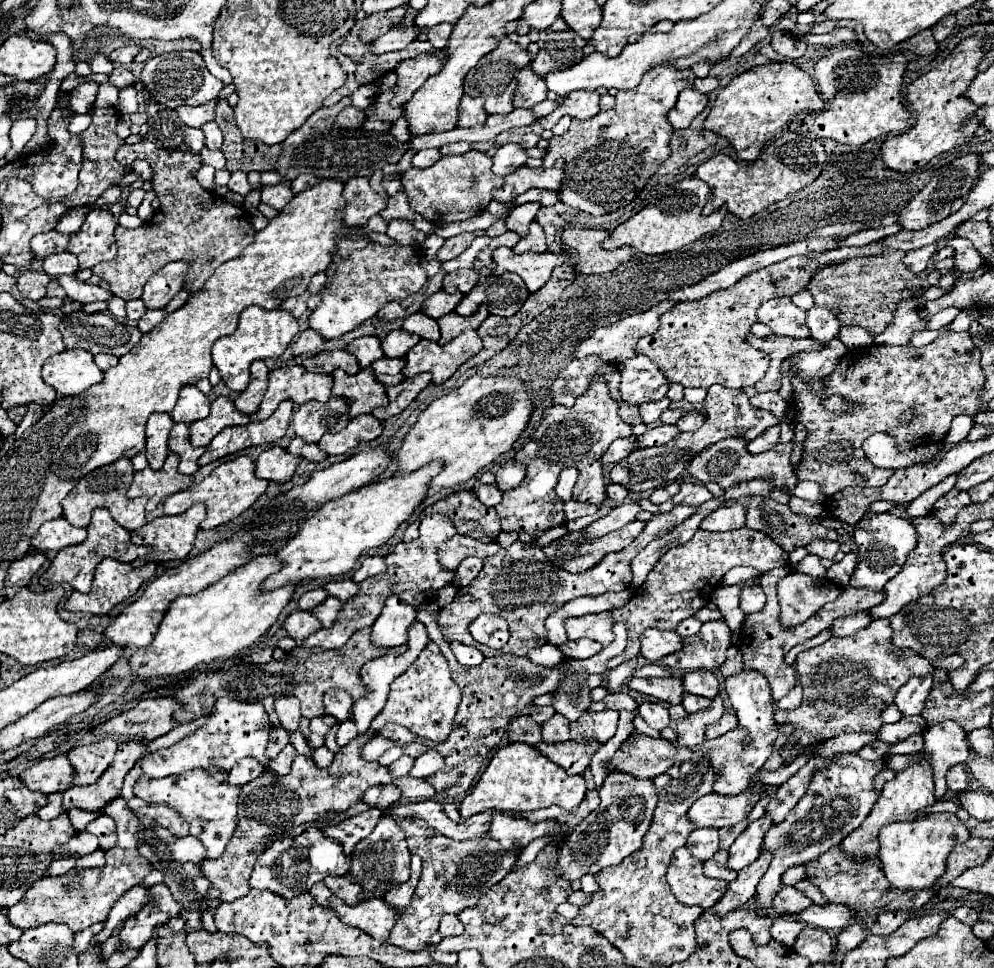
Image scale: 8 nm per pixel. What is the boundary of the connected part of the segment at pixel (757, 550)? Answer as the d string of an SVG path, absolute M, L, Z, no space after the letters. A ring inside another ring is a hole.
M746 526L730 532L706 532L698 530L690 542L668 550L648 572L646 582L636 590L632 600L620 610L612 610L614 620L626 622L628 646L626 650L610 660L608 668L614 668L626 660L632 660L640 654L640 634L646 628L674 630L680 620L694 616L694 612L704 606L710 598L710 592L720 586L722 576L734 566L750 566L758 572L768 572L778 566L788 564L788 554L774 544L766 534L750 530Z

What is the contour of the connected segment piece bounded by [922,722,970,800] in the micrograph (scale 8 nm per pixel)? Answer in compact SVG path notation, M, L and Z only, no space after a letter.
M944 722L938 726L930 726L924 732L924 750L922 762L928 762L934 770L936 796L938 800L944 796L946 788L946 770L958 762L966 762L970 756L966 732L960 724Z

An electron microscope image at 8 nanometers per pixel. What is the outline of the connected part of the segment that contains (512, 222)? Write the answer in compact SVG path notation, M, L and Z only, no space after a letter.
M532 202L532 204L520 204L520 206L512 208L512 212L506 218L508 230L518 232L520 236L526 236L528 234L528 224L536 218L538 208L540 208L540 204L536 204L536 202Z

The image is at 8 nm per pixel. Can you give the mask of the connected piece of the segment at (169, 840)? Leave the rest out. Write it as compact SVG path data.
M156 826L154 834L160 842L164 842L172 854L172 858L176 862L192 862L199 864L206 857L206 850L202 842L198 842L194 836L184 836L184 838L176 838L172 834L168 834L168 830Z

